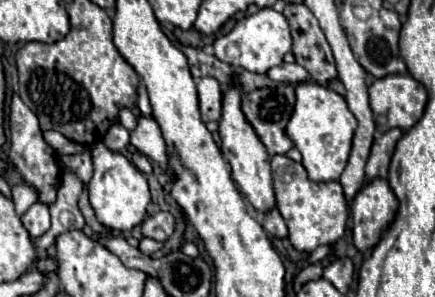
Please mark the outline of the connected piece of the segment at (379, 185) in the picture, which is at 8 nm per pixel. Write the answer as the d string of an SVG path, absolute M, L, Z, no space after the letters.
M384 178L368 180L362 190L352 198L350 216L352 216L352 240L360 252L372 248L380 232L388 228L396 216L398 200L392 194Z

